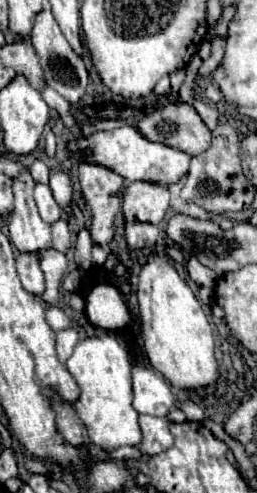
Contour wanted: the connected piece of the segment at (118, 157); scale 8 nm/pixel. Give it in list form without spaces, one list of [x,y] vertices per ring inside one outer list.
[[[121,126],[121,128],[105,130],[105,132],[95,130],[89,136],[79,136],[75,140],[69,140],[67,150],[71,156],[77,156],[77,160],[105,166],[117,172],[127,182],[143,180],[143,182],[153,182],[161,186],[171,186],[179,182],[189,172],[189,162],[191,162],[191,158],[181,150],[145,140],[133,126]]]

